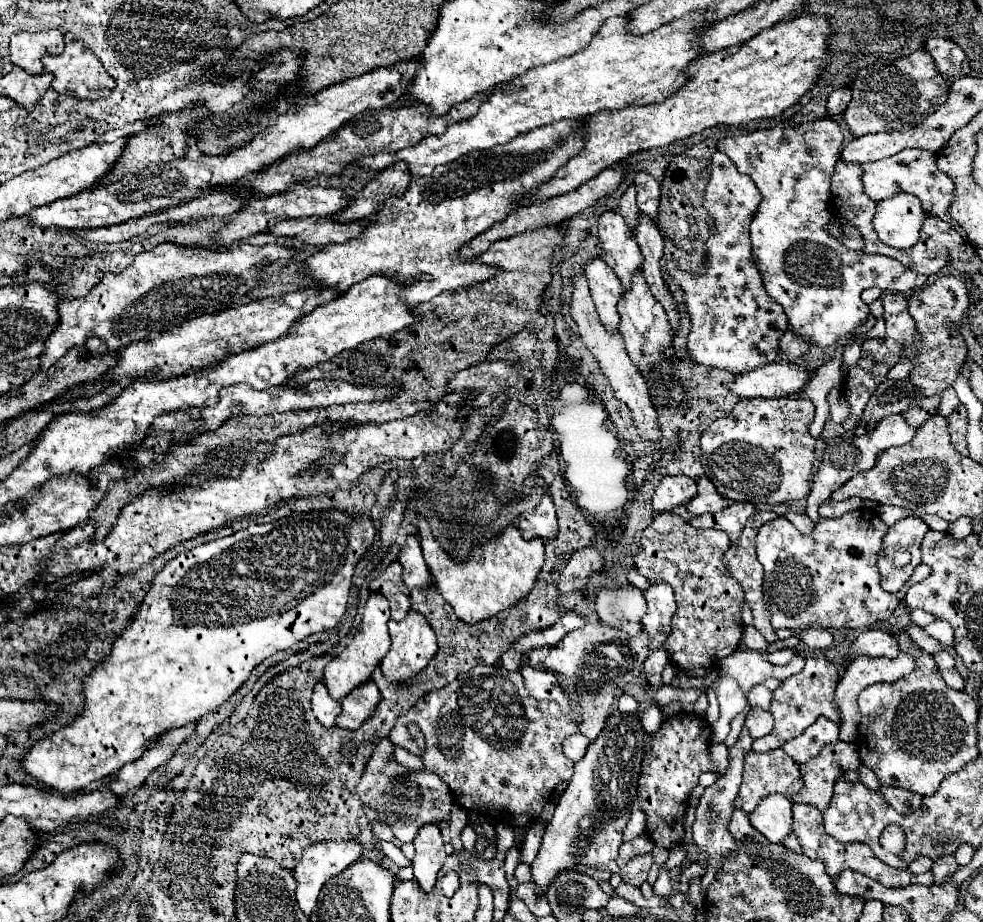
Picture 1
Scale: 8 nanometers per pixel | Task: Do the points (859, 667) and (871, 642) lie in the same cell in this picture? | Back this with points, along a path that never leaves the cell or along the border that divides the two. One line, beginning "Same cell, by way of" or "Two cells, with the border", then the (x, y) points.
Two cells, with the border (846, 662), (851, 661), (853, 657), (859, 655), (864, 655), (870, 658), (886, 657), (894, 659), (898, 657), (898, 654), (901, 651)

